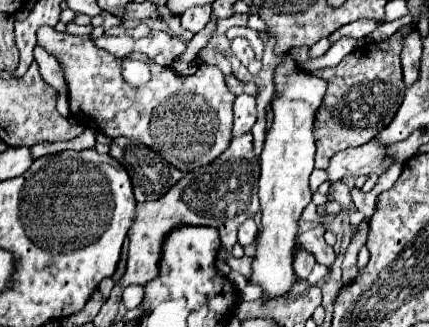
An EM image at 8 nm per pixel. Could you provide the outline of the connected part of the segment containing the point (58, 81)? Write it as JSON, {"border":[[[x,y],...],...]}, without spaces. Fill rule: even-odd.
{"border":[[[35,47],[35,61],[39,65],[41,77],[51,83],[51,87],[57,93],[57,111],[63,117],[69,117],[69,97],[67,97],[67,83],[65,83],[65,75],[63,75],[63,67],[61,63],[49,55],[43,47]]]}

